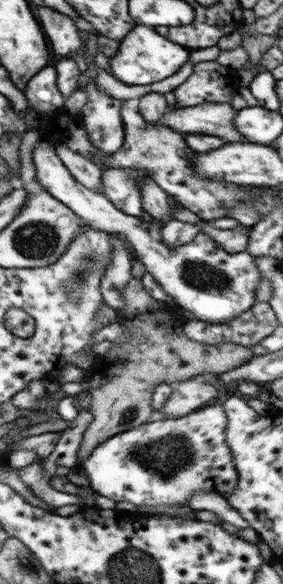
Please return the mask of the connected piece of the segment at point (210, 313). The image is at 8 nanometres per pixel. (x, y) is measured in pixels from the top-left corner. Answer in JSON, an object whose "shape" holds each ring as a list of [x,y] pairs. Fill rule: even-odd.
{"shape":[[[44,135],[33,148],[33,165],[37,181],[78,218],[94,229],[122,235],[127,245],[130,245],[132,254],[145,265],[147,273],[153,276],[165,293],[173,297],[175,304],[193,313],[195,319],[220,324],[235,319],[257,303],[255,294],[261,274],[256,258],[246,251],[227,253],[210,235],[201,231],[185,245],[167,245],[161,235],[163,223],[157,220],[143,223],[141,219],[116,209],[105,194],[95,193],[80,185],[57,157],[53,144]]]}

